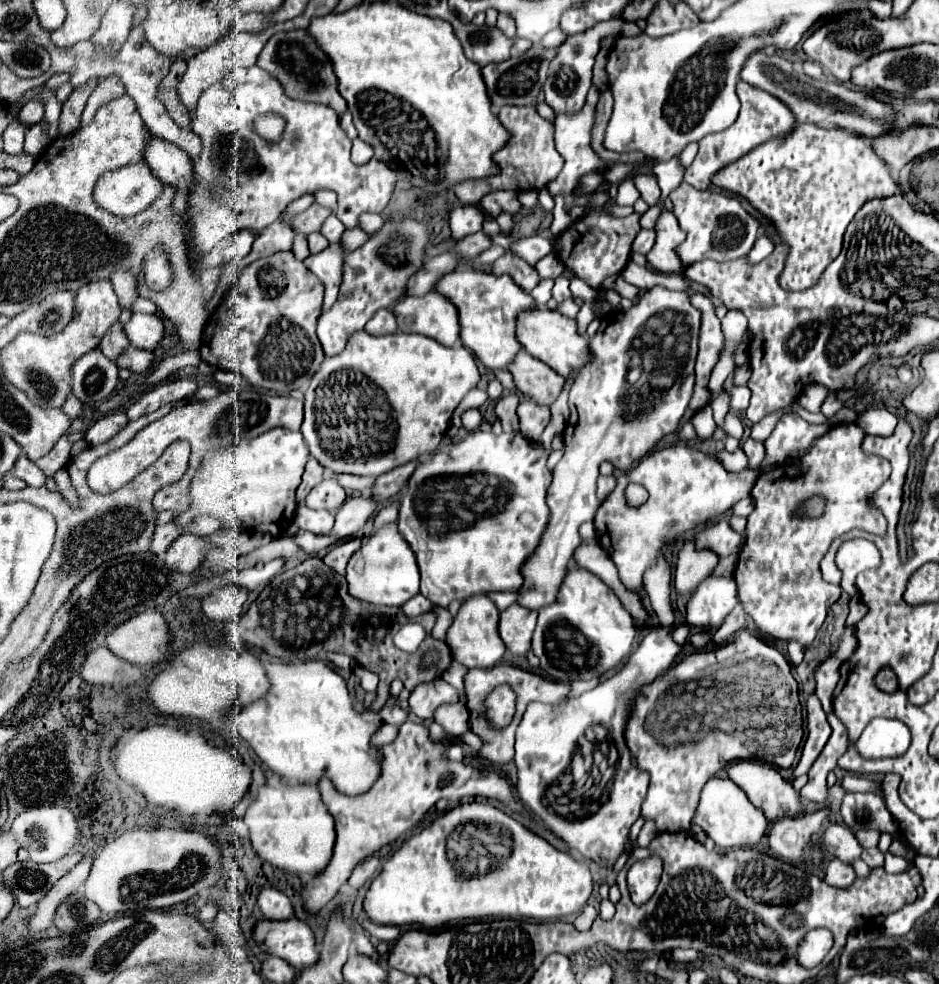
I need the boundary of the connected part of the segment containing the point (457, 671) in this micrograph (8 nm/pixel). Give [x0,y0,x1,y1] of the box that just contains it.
[442,661,466,703]

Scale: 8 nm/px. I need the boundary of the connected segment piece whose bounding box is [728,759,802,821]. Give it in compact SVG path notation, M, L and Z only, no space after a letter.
M734 761L728 767L728 779L732 779L750 799L750 803L758 809L762 809L766 813L766 817L770 821L774 819L782 819L786 815L796 815L800 813L800 803L798 803L798 793L794 791L794 787L790 783L786 783L782 779L782 775L778 773L778 769L774 765L766 765L760 761Z

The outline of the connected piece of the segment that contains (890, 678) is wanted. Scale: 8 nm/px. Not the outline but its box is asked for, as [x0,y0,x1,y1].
[876,669,898,693]

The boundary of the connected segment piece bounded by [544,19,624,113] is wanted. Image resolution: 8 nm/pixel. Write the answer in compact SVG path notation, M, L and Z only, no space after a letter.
M610 19L610 21L602 21L590 29L586 29L586 33L578 33L568 37L558 49L556 49L556 57L554 61L550 61L550 73L544 85L544 95L546 95L546 103L554 109L554 111L562 111L562 113L574 113L578 109L582 109L584 99L588 95L590 89L590 79L592 79L592 67L594 67L594 59L598 55L600 49L600 39L608 37L608 35L616 35L622 31L624 21L622 19Z

